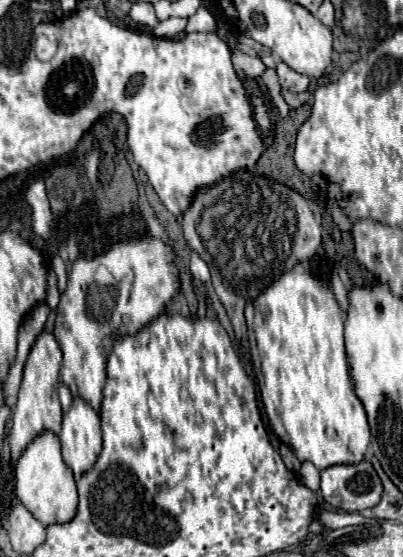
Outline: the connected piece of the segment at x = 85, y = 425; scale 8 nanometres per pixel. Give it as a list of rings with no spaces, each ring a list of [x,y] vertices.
[[[80,397],[74,399],[62,421],[62,457],[74,475],[82,475],[94,467],[102,451],[102,431],[98,413]]]

